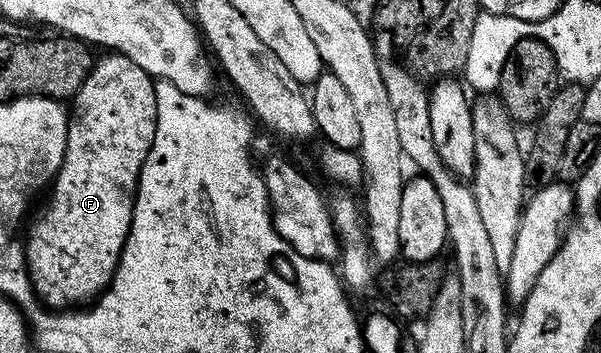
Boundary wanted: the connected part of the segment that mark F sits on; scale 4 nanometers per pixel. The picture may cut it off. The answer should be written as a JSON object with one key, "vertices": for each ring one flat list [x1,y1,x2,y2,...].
{"vertices":[[102,55,93,62,92,72,74,96,76,108,70,111,64,160,51,184,52,196,44,212,33,221,24,243,24,261,28,264,32,287,41,303,49,309,72,309,107,291,120,263,128,232,132,229,136,183,140,180,140,170,156,132,156,83,152,76,124,55]]}

